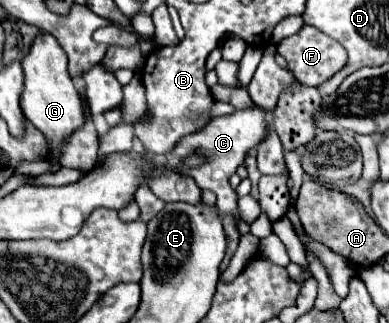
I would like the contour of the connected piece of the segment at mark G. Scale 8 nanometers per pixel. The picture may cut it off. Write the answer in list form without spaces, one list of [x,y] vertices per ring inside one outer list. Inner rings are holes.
[[[39,31],[35,35],[29,53],[23,57],[23,75],[25,75],[25,83],[21,93],[21,109],[25,117],[49,139],[51,155],[59,159],[59,147],[65,141],[65,135],[81,127],[85,119],[83,119],[81,99],[67,73],[65,51],[61,51],[61,45],[53,35],[45,31]]]

